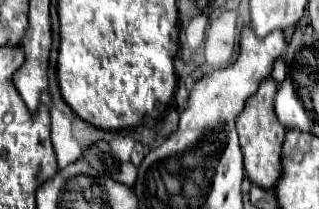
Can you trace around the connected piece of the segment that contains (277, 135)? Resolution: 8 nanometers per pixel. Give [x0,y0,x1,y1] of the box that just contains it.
[237,77,285,189]

